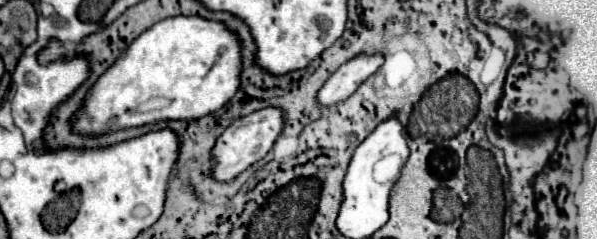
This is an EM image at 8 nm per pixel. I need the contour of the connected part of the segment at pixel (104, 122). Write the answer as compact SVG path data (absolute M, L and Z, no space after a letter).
M175 16L163 22L157 22L151 30L145 30L131 46L123 52L123 58L117 58L91 86L83 106L71 118L71 130L75 134L107 134L113 130L137 128L169 120L199 120L219 108L223 108L239 90L239 72L241 72L241 42L229 32L221 22Z

